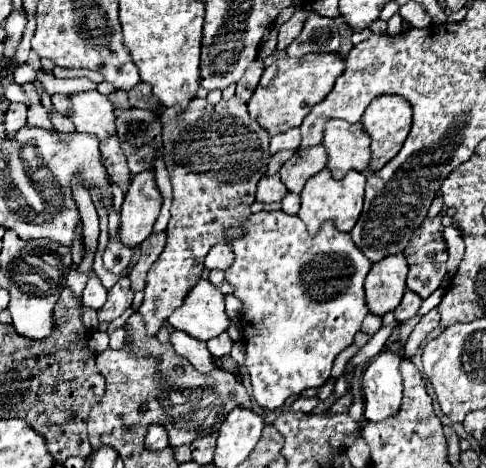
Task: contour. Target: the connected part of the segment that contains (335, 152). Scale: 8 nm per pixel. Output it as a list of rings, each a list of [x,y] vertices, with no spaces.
[[[329,119],[321,145],[327,149],[327,169],[333,179],[341,179],[347,171],[365,171],[369,163],[369,135],[361,123]]]

